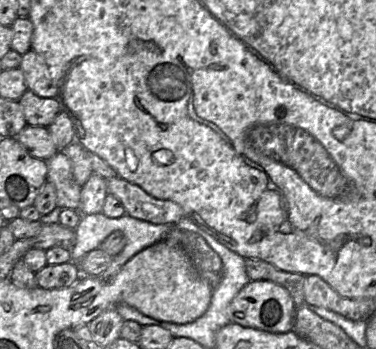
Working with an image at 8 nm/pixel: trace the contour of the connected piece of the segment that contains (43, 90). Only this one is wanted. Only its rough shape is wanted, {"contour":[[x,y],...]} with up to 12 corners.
{"contour":[[32,49],[22,55],[19,69],[27,90],[56,98],[57,88]]}

